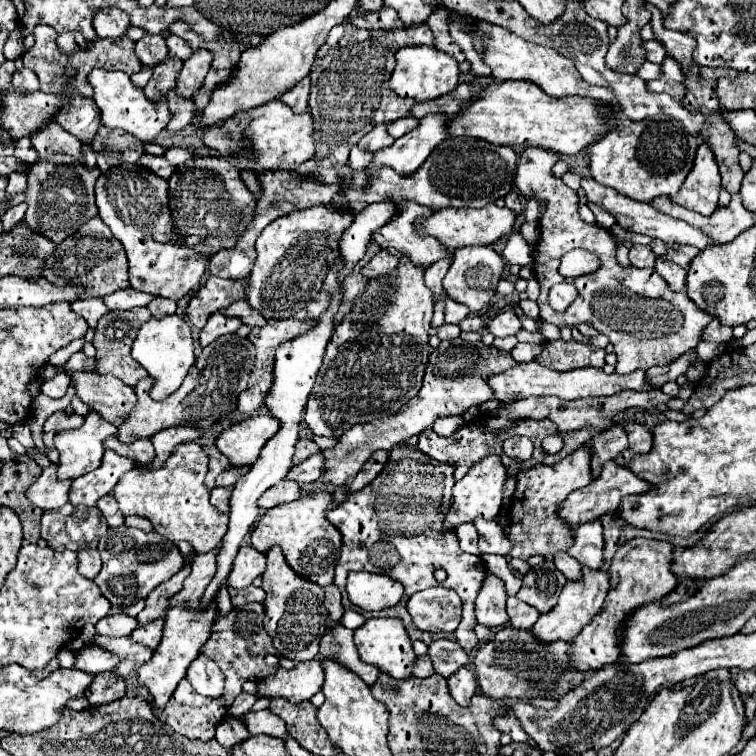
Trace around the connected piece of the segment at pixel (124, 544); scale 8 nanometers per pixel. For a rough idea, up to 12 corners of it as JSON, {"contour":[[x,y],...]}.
{"contour":[[129,526],[99,540],[93,582],[113,606],[185,566],[175,542]]}

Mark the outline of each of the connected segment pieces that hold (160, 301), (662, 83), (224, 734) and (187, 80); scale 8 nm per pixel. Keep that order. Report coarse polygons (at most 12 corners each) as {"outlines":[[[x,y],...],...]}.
{"outlines":[[[153,298],[147,306],[155,318],[175,314],[175,302]],[[667,56],[661,78],[647,82],[651,92],[665,92],[681,102],[685,82],[677,60]],[[235,718],[217,728],[217,742],[227,750],[251,734]],[[193,52],[177,78],[177,96],[191,98],[209,72],[209,52]]]}

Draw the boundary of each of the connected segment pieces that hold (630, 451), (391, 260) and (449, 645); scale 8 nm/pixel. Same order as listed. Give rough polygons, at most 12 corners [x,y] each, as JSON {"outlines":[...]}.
{"outlines":[[[641,424],[627,426],[629,448],[615,458],[627,466],[635,454],[649,452],[651,432]],[[379,250],[365,266],[363,276],[377,278],[397,266],[397,258]],[[453,640],[429,646],[433,668],[445,680],[469,664],[469,654]]]}

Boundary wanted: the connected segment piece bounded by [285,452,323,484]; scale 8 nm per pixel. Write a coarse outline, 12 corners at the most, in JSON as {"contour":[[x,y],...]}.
{"contour":[[321,452],[293,466],[285,480],[299,484],[321,476]]}

